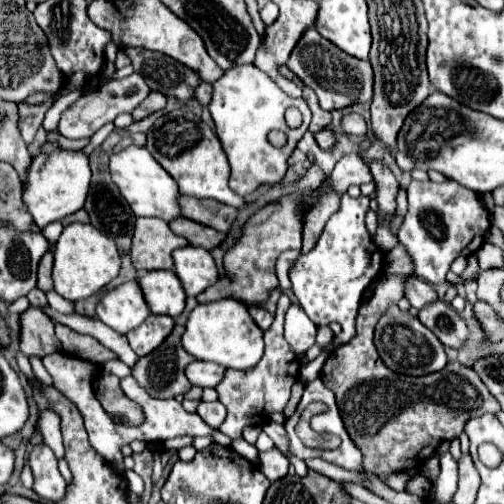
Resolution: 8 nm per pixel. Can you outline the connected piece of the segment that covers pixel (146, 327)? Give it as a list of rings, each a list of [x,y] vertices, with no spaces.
[[[149,314],[147,320],[141,326],[129,330],[125,336],[127,336],[129,346],[133,348],[133,352],[143,358],[167,338],[167,334],[173,330],[173,324],[175,322],[173,322],[171,316]]]

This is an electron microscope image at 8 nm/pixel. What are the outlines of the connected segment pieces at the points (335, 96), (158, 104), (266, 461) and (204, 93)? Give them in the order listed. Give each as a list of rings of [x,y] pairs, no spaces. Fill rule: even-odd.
[[[309,28],[303,32],[305,36],[299,38],[297,46],[293,48],[287,68],[299,76],[299,80],[313,88],[321,108],[325,110],[335,110],[349,106],[353,102],[371,102],[373,96],[373,70],[369,66],[369,60],[357,62],[355,58],[349,58],[347,54],[341,54],[337,46],[333,46],[329,40],[325,40],[315,28]],[[303,54],[303,60],[301,60]]]
[[[151,92],[151,94],[131,112],[131,116],[133,116],[133,120],[143,120],[145,116],[149,116],[149,114],[165,108],[165,104],[167,104],[167,98],[165,98],[161,92]]]
[[[277,448],[261,454],[261,470],[271,482],[283,478],[287,474],[287,468],[289,468],[289,462]]]
[[[201,82],[201,84],[195,88],[195,100],[197,100],[201,106],[207,106],[209,100],[211,100],[211,84]]]

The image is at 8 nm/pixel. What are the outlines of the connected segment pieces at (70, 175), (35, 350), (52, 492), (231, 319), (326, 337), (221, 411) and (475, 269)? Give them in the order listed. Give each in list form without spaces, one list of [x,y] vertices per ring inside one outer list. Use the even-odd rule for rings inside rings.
[[[63,150],[53,154],[39,154],[27,168],[21,198],[23,204],[27,206],[27,212],[33,216],[35,224],[39,228],[45,228],[47,224],[61,220],[83,208],[83,202],[89,192],[89,182],[91,182],[91,170],[89,170],[89,160],[83,152]]]
[[[27,308],[21,312],[19,318],[19,338],[21,338],[21,352],[25,356],[39,356],[53,354],[61,350],[59,340],[55,338],[55,324],[53,320],[43,314],[39,308]]]
[[[37,444],[29,454],[33,472],[33,492],[45,502],[59,502],[65,496],[65,482],[57,468],[57,458],[47,444]]]
[[[223,298],[207,304],[197,304],[197,308],[193,308],[185,324],[181,344],[191,356],[195,356],[195,360],[215,362],[225,368],[247,370],[261,360],[263,332],[251,320],[243,302],[237,302],[235,298]]]
[[[319,326],[319,328],[317,328],[317,336],[315,336],[315,344],[317,344],[319,348],[325,348],[327,344],[331,344],[331,340],[333,340],[331,328],[329,328],[329,326]]]
[[[219,400],[217,402],[199,402],[197,414],[203,418],[203,422],[207,426],[219,428],[221,422],[225,420],[225,416],[227,416],[227,410],[225,410],[225,406]]]
[[[471,254],[467,256],[467,268],[464,270],[464,272],[461,274],[461,277],[465,281],[472,281],[476,280],[479,276],[479,264],[478,264],[478,258],[476,254]]]

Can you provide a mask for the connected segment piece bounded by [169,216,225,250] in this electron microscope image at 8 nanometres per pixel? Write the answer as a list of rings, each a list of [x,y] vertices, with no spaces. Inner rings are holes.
[[[183,216],[173,218],[173,220],[169,222],[169,226],[171,226],[171,230],[173,230],[175,234],[187,238],[189,244],[193,244],[193,246],[203,246],[203,248],[207,248],[207,250],[213,250],[215,246],[219,246],[221,240],[225,238],[223,232],[217,232],[217,230],[213,230],[213,228],[209,228],[209,226],[201,226],[199,222],[187,220],[187,218],[183,218]]]

